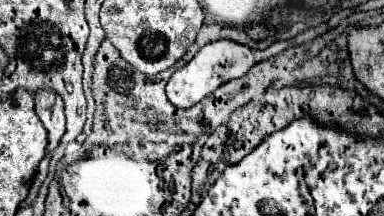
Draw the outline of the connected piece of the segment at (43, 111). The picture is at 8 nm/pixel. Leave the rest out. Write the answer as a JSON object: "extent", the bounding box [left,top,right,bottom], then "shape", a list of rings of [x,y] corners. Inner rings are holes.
{"extent":[35,89,65,151],"shape":[[[39,89],[35,91],[35,111],[43,123],[43,127],[49,133],[49,151],[53,151],[59,145],[59,139],[65,131],[65,113],[63,113],[63,101],[59,95],[51,89]]]}

